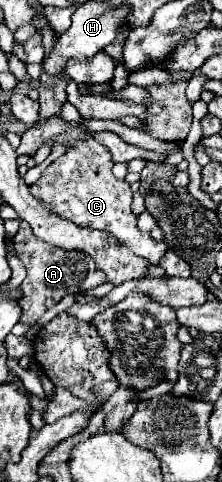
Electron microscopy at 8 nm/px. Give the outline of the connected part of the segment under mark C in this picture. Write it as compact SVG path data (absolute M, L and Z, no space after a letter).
M76 140L64 156L56 158L40 176L36 184L30 186L30 192L40 198L52 212L60 214L62 218L68 218L80 226L104 230L120 244L124 244L130 252L136 256L142 256L150 260L152 264L158 264L162 254L166 252L164 242L156 242L150 232L142 232L136 222L138 216L132 212L132 190L128 182L118 180L112 174L112 154L106 146L90 144L86 140Z

